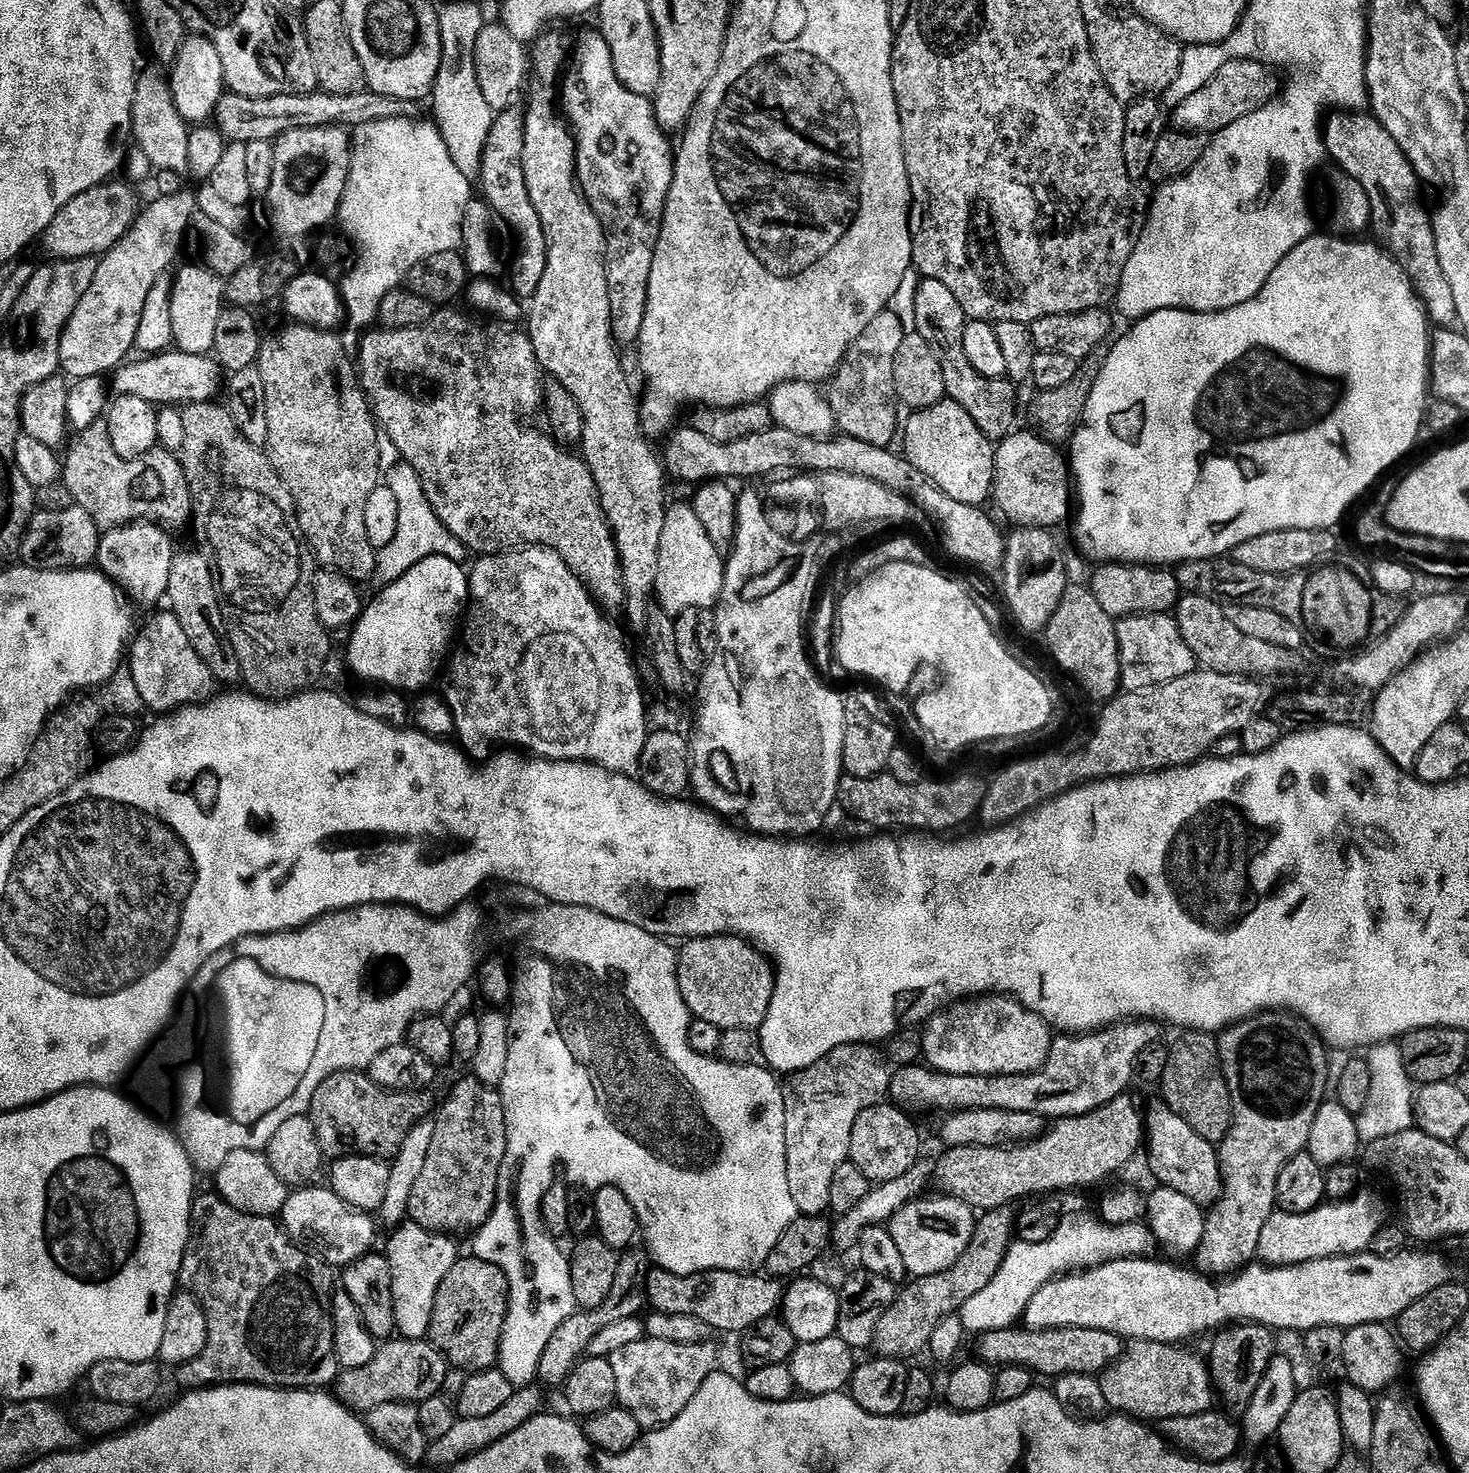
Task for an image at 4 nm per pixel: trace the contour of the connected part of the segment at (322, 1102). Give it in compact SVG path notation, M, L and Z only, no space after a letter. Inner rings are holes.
M363 1071L330 1074L314 1090L310 1109L320 1148L333 1161L343 1156L372 1156L375 1160L391 1161L402 1150L410 1132L433 1115L438 1100L430 1093L380 1088Z

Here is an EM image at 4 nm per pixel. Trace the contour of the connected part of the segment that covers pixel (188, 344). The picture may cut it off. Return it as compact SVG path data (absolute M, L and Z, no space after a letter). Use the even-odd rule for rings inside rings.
M203 263L188 264L172 281L170 298L172 342L179 351L186 354L207 356L215 346L220 312L226 307L226 284L211 267Z

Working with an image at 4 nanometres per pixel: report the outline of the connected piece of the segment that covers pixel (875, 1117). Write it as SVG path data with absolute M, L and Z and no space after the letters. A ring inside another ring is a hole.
M892 1102L875 1104L870 1106L870 1110L862 1110L862 1114L858 1114L858 1118L854 1122L854 1130L850 1134L848 1158L851 1164L858 1166L858 1170L862 1170L862 1174L866 1174L866 1178L872 1180L873 1185L894 1182L894 1178L906 1174L906 1170L910 1170L910 1166L914 1166L921 1160L920 1132L912 1120L915 1119L909 1113Z

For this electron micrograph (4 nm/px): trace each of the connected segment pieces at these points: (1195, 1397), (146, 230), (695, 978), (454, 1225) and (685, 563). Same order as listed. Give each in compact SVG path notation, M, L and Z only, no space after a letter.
M1149 1340L1131 1341L1124 1355L1109 1364L1099 1377L1109 1409L1140 1422L1159 1422L1209 1411L1214 1404L1212 1375L1201 1357L1199 1360L1184 1348L1187 1347Z
M180 194L165 196L162 200L164 208L148 208L145 212L143 209L133 222L132 229L109 252L99 257L95 265L94 278L86 294L82 294L82 302L78 302L60 339L60 366L65 377L73 381L91 376L103 377L106 372L115 373L129 359L128 351L131 353L136 347L138 326L142 321L143 307L146 305L150 290L155 280L169 271L167 268L175 262L176 255L184 244L184 235L188 236L190 232L194 212L190 204L188 209L188 204L182 197Z
M697 936L676 957L676 977L682 998L695 1019L726 1030L758 1030L772 1001L774 969L741 936Z
M475 1078L458 1081L443 1104L444 1101L434 1116L436 1129L434 1138L430 1138L430 1154L426 1154L422 1175L414 1190L410 1190L408 1220L428 1232L460 1238L463 1232L472 1234L480 1229L496 1209L496 1191L500 1185L502 1162L506 1158L506 1118L499 1091Z
M691 503L671 505L668 517L664 519L662 542L658 550L658 578L656 579L655 599L665 612L679 614L691 608L715 609L720 591L724 585L726 560L710 542L706 526L698 522Z

